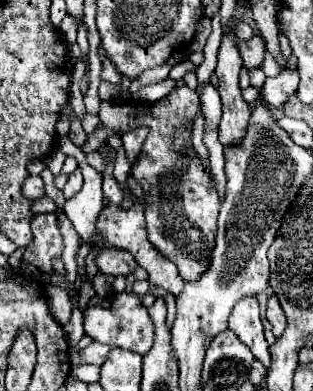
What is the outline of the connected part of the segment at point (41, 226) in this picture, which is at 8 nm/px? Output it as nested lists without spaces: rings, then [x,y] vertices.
[[[40,213],[32,217],[32,233],[34,239],[26,247],[24,261],[36,265],[40,271],[52,271],[52,259],[62,253],[64,243],[58,229],[58,221],[54,213]]]

